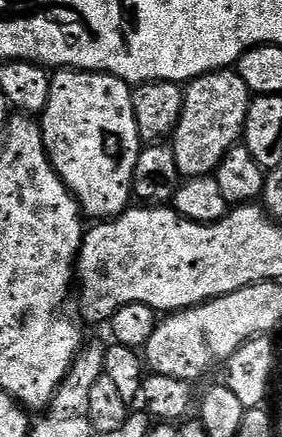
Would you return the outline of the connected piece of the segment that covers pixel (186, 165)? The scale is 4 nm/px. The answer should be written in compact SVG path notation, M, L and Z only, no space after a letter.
M233 68L212 70L210 74L194 78L184 87L184 92L183 112L179 116L177 127L173 129L171 135L175 164L179 167L182 179L208 178L216 175L219 164L225 159L227 152L231 152L231 148L242 141L251 95L247 84L243 84L243 76L239 76L236 69Z

